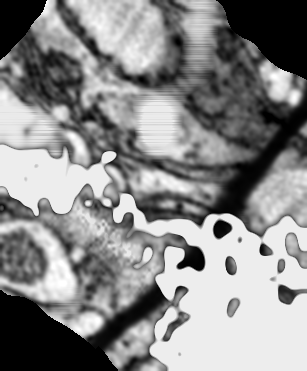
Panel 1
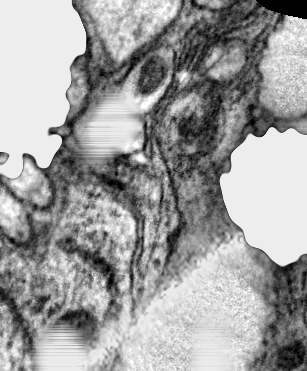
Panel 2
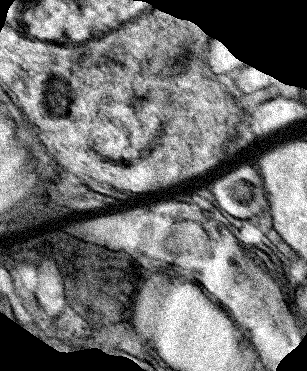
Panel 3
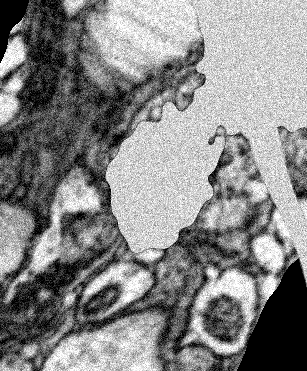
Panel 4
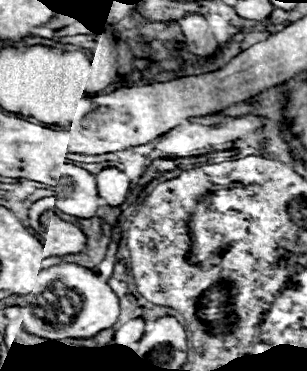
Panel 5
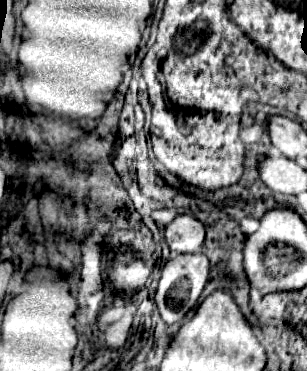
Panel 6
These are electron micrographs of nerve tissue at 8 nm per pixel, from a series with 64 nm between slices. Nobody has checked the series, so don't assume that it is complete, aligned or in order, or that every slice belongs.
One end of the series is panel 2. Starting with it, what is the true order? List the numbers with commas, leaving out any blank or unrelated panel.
2, 6, 4, 1, 3, 5

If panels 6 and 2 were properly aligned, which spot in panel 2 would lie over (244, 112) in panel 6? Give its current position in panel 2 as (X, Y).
(40, 241)

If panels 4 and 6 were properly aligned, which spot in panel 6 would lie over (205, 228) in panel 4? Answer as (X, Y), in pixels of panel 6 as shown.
(229, 188)

